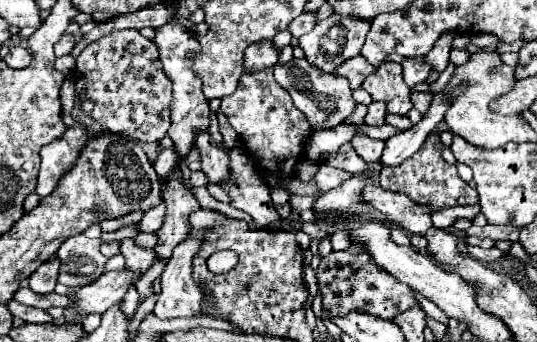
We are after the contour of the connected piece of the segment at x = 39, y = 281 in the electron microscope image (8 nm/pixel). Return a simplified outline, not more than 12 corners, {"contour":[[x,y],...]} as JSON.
{"contour":[[59,260],[43,262],[29,286],[37,294],[55,290]]}

